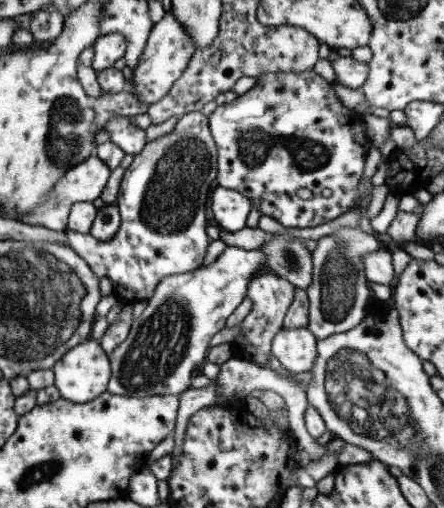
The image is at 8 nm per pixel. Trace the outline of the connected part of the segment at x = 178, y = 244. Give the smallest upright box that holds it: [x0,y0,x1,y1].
[66,111,217,304]

